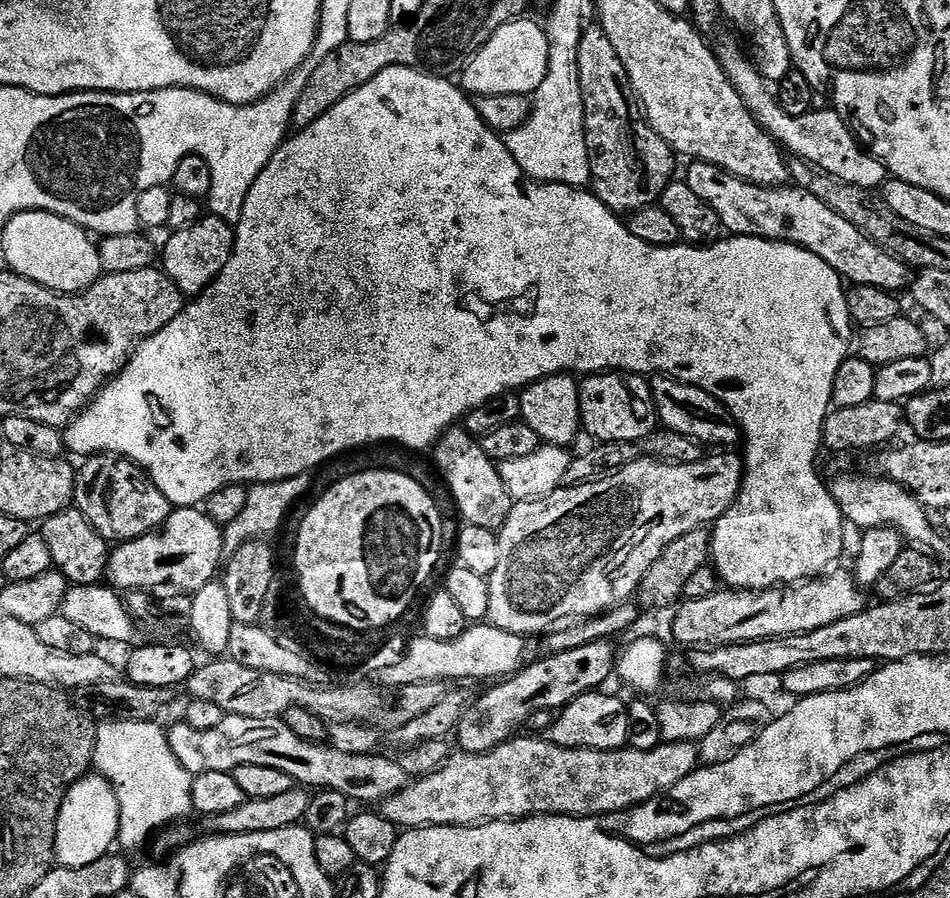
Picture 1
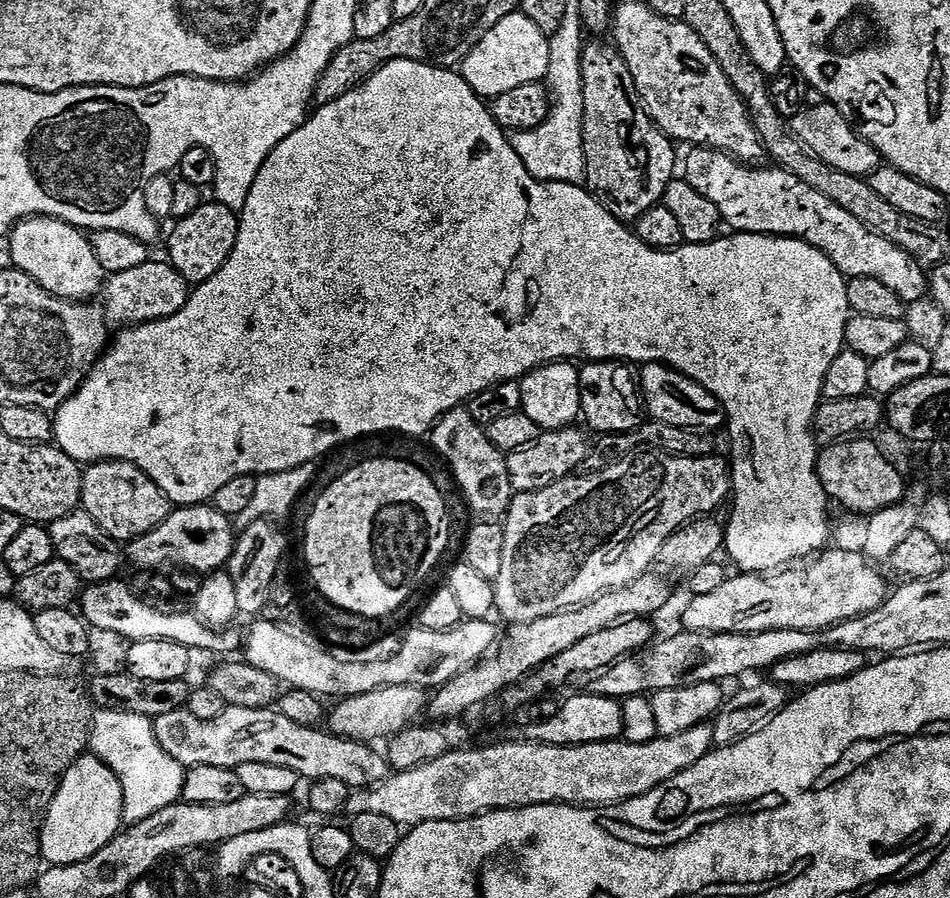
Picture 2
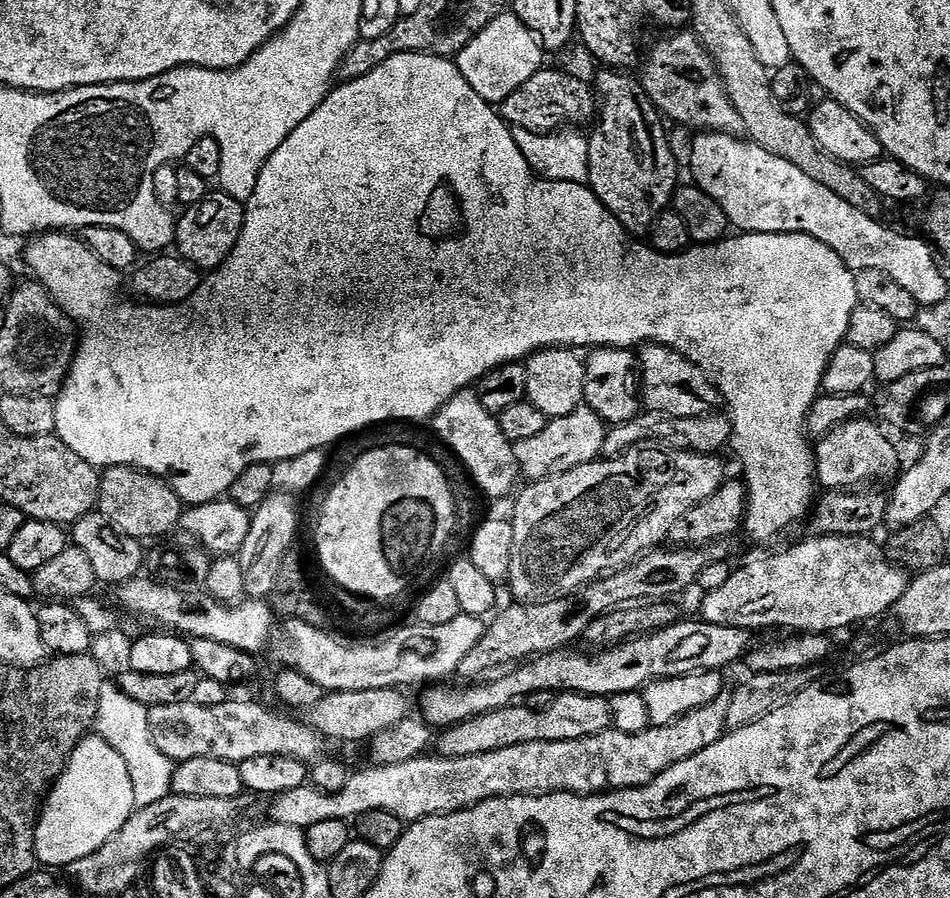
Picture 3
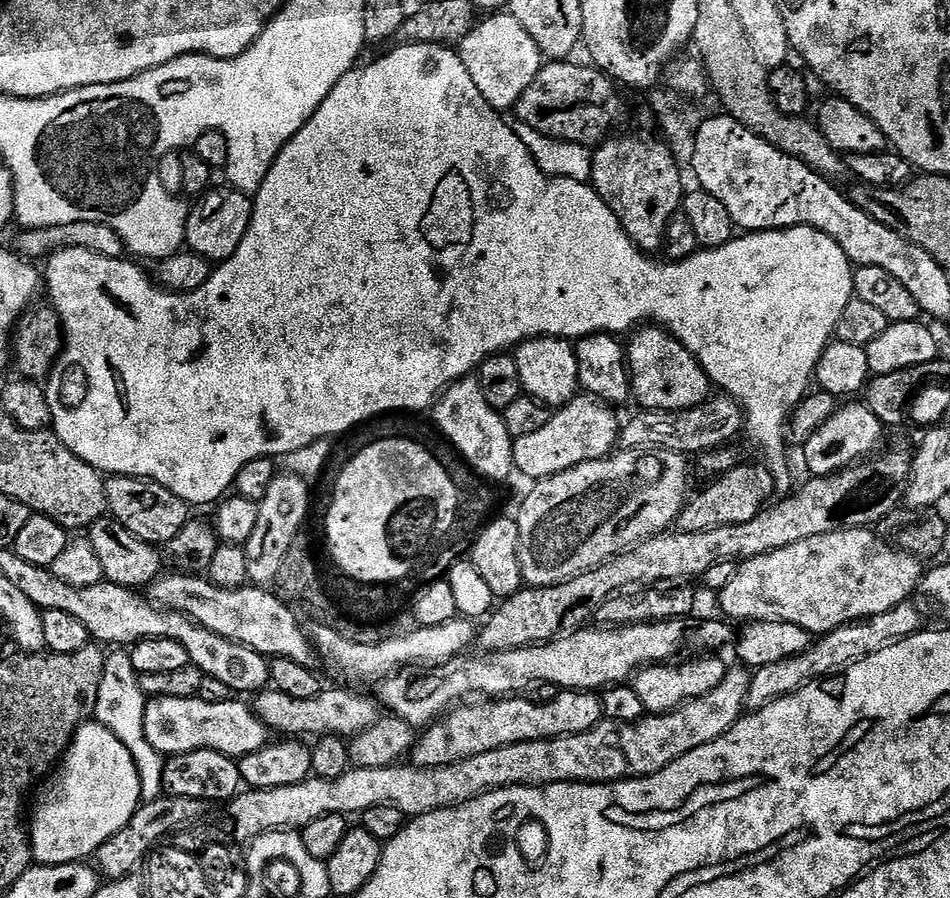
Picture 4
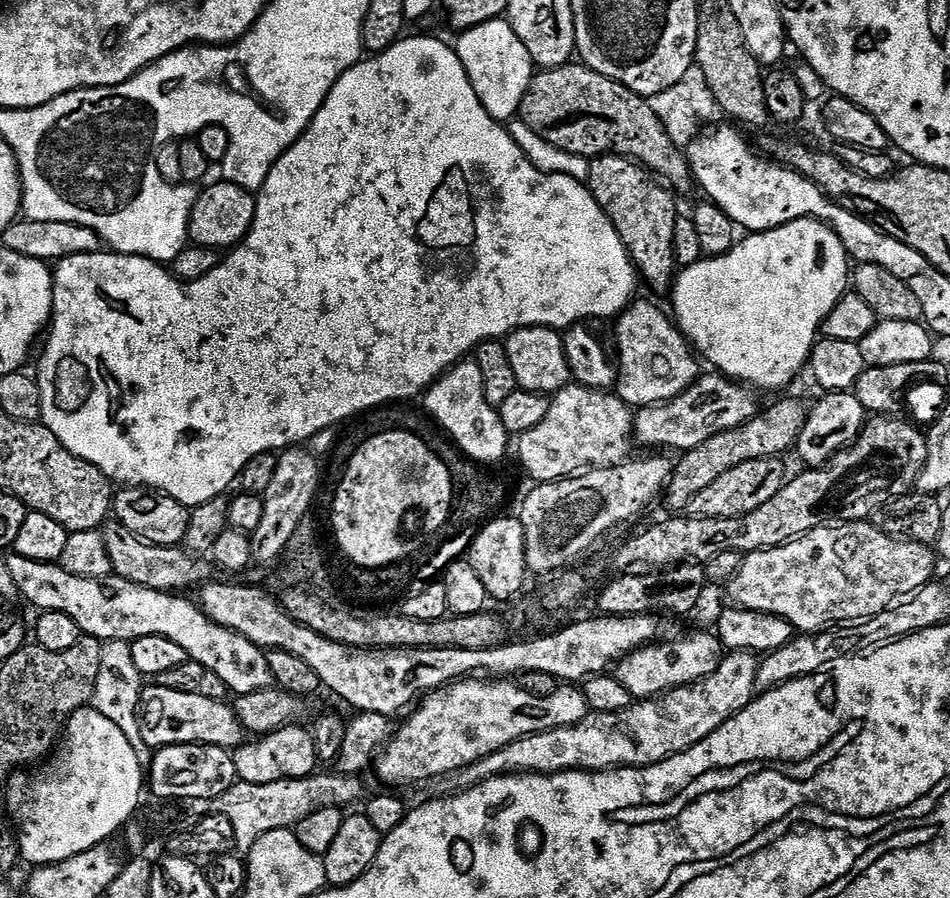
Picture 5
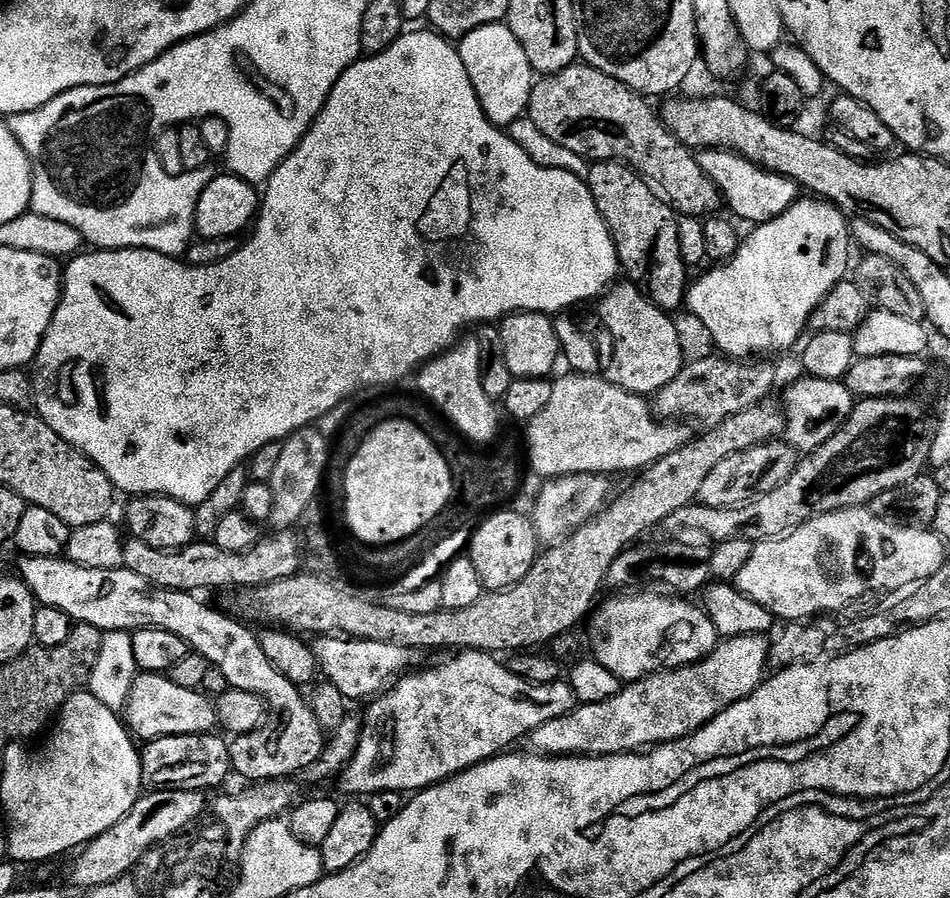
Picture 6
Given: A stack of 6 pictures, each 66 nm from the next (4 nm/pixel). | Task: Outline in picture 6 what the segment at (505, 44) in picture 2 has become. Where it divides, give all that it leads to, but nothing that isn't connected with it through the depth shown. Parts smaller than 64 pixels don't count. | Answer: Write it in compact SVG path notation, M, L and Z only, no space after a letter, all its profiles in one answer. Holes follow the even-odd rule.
M507 23L482 26L459 41L458 51L470 74L470 82L478 94L478 102L488 115L488 121L497 126L510 126L527 113L534 87L534 73L522 42L514 38Z

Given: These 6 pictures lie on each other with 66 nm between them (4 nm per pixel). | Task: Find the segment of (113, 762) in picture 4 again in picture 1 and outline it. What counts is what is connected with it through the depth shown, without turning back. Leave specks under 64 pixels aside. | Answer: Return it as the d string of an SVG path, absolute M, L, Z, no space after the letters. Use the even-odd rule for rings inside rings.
M89 774L74 781L64 795L56 819L55 863L61 868L90 866L90 862L98 862L98 858L113 851L112 843L117 843L119 835L120 811L112 783L99 774Z

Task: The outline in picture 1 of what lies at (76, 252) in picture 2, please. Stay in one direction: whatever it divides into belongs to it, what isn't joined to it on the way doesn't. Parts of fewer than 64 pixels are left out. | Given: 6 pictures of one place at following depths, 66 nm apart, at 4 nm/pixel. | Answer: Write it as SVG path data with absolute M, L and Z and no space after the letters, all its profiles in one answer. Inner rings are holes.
M19 212L2 229L4 260L11 271L55 292L83 292L102 275L100 249L79 224L53 212Z

